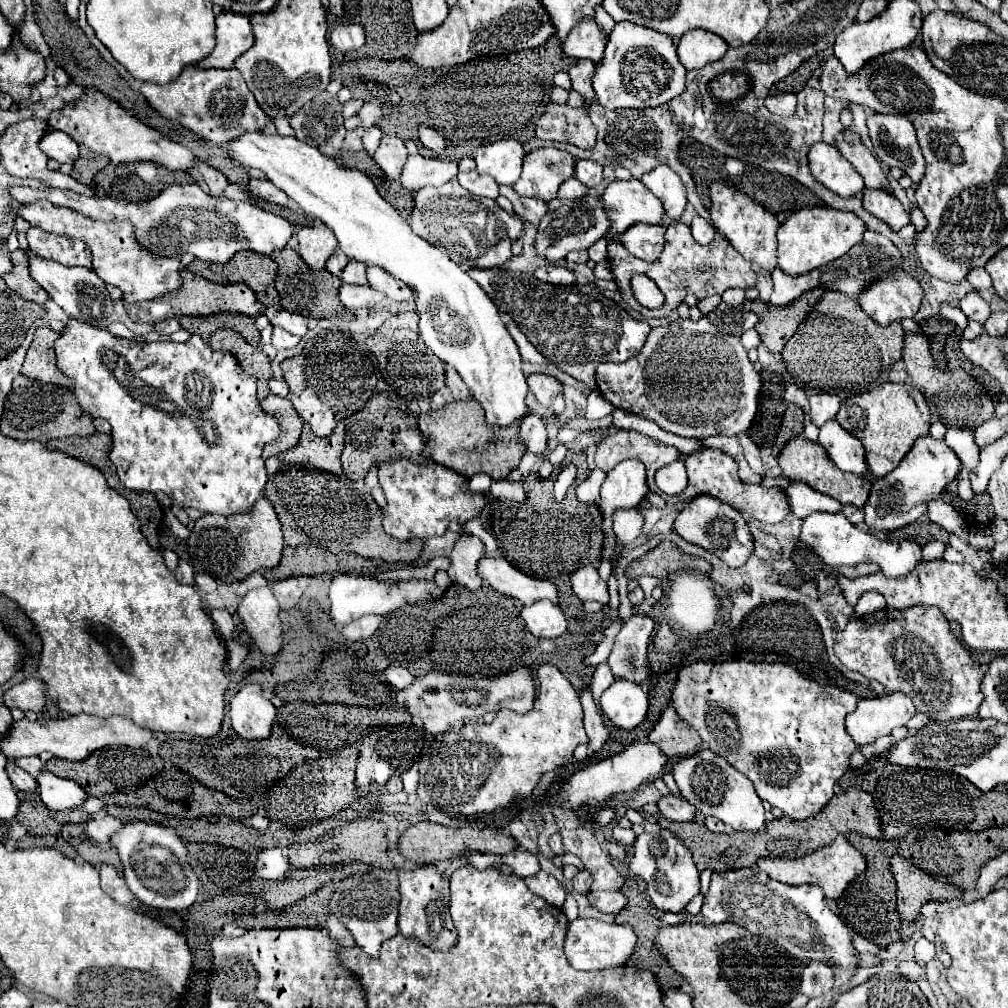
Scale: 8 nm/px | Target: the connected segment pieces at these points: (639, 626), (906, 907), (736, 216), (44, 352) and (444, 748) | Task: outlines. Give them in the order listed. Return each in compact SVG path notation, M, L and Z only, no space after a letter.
M634 615L624 621L616 643L608 657L608 665L616 677L642 683L648 679L648 641L654 631L654 619L648 615Z
M894 855L890 865L897 885L897 910L905 922L913 922L920 915L920 907L930 899L950 901L962 897L960 887L936 881L902 855Z
M714 183L714 187L710 187L710 197L710 217L716 229L722 231L722 235L740 255L744 255L758 275L772 275L776 267L776 231L780 227L778 219L770 211L764 211L764 207L758 207L758 203L754 203L750 197L724 183Z
M38 327L20 373L30 379L38 379L44 383L62 385L66 389L72 389L70 379L62 375L56 367L56 357L54 357L56 339L58 339L58 333L54 333L50 327Z
M540 665L536 675L540 681L540 695L536 697L532 711L520 715L502 709L492 723L468 723L460 731L444 733L442 739L434 741L434 745L422 755L416 793L424 807L436 807L446 815L482 815L512 807L534 791L542 773L554 771L558 765L570 761L578 743L588 743L584 733L584 711L572 683L554 665Z

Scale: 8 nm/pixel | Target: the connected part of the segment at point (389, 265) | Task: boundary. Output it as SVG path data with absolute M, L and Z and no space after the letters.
M262 131L242 133L224 143L224 149L236 165L264 171L266 179L296 201L308 217L320 219L330 227L348 257L366 265L384 267L412 287L416 293L414 311L420 313L420 329L424 323L424 343L462 375L474 399L486 411L488 425L512 427L530 413L526 405L528 385L522 373L518 345L500 321L492 299L448 255L414 235L396 209L378 195L368 175L338 167L334 159L292 135L266 135Z

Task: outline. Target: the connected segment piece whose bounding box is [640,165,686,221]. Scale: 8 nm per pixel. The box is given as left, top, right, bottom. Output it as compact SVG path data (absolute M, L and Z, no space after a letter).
M658 165L650 173L642 175L640 181L662 201L664 211L670 219L678 219L686 207L686 189L680 177L666 165Z

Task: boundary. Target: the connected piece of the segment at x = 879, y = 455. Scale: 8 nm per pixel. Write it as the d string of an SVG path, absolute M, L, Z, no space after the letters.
M893 382L882 383L872 391L850 393L850 397L852 399L842 399L842 411L838 411L836 419L848 433L862 441L866 449L866 465L872 477L888 475L888 471L896 469L900 459L904 459L904 453L912 449L912 443L918 437L928 435L932 415L926 397L912 385Z

